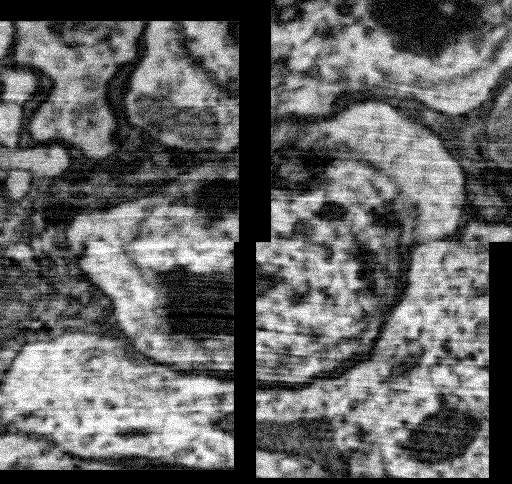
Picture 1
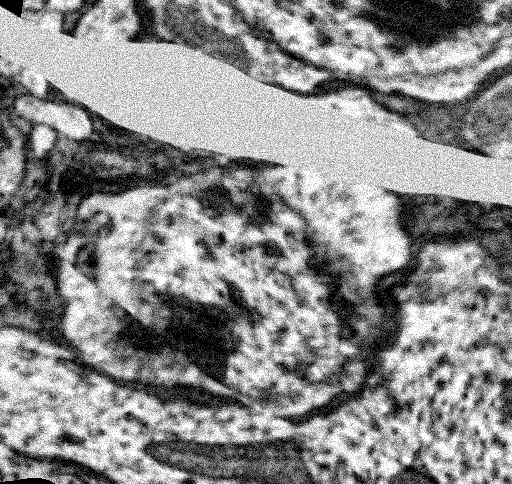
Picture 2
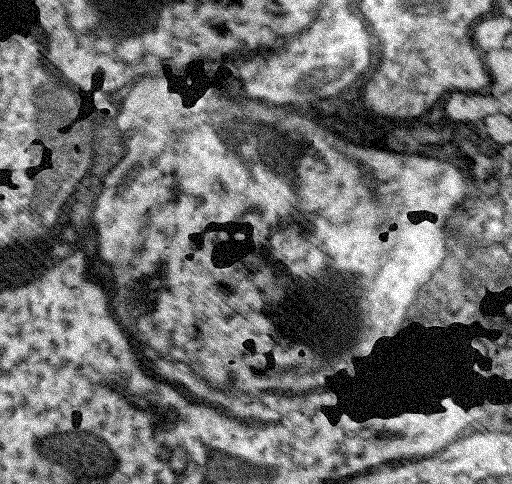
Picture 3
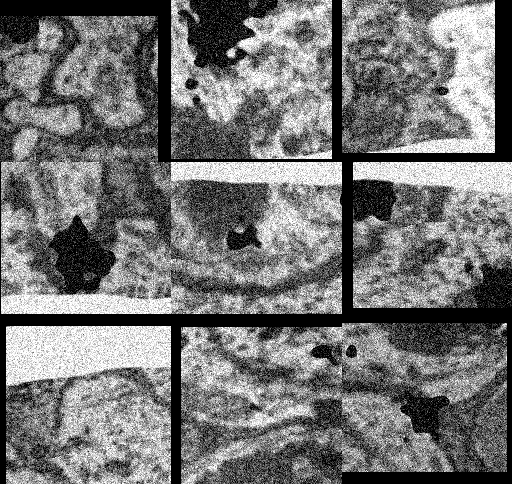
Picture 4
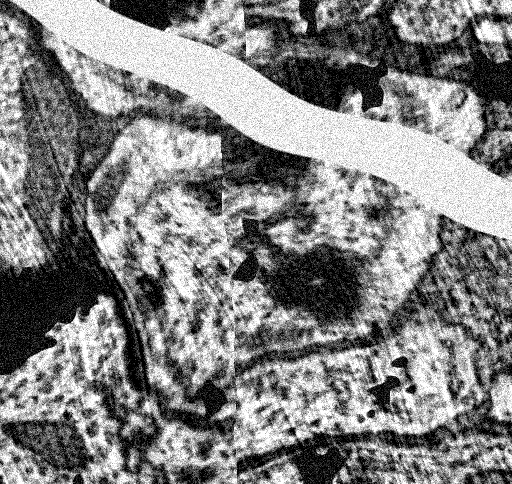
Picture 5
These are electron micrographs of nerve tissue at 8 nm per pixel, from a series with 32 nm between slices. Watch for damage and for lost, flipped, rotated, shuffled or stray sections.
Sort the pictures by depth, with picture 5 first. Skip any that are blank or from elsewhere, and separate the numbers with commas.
5, 3, 4, 1, 2

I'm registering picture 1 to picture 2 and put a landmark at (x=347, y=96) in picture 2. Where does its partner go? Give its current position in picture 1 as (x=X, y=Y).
(x=370, y=113)

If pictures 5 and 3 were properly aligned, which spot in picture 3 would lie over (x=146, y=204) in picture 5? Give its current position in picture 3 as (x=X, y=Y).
(x=160, y=153)

